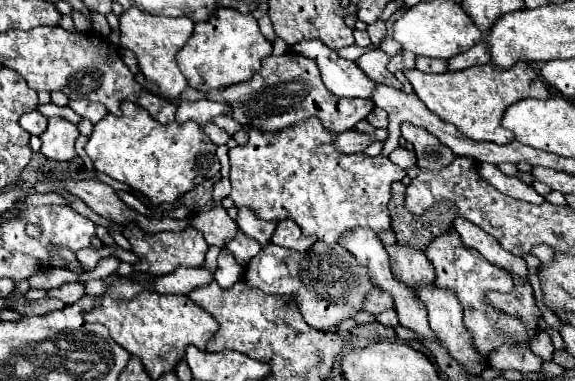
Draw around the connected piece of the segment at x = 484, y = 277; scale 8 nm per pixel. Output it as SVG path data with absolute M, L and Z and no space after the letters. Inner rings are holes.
M450 229L448 235L440 235L440 239L434 239L434 243L430 243L430 249L426 249L426 257L436 269L434 285L440 289L454 291L460 305L464 307L464 325L472 335L474 349L482 357L488 357L494 349L498 349L504 343L516 345L530 341L528 327L522 319L518 319L516 315L506 315L486 303L486 295L490 291L498 291L498 293L514 291L514 281L508 271L492 265L478 251L466 249L460 241L460 235L454 229Z

